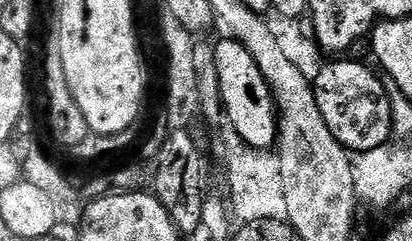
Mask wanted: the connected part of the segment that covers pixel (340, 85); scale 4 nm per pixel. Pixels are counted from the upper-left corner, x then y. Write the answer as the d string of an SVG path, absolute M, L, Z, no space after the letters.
M349 58L330 59L333 61L318 74L317 80L315 76L319 108L327 126L346 149L354 153L380 149L390 143L389 135L395 132L395 103L384 82L363 61L345 59Z

